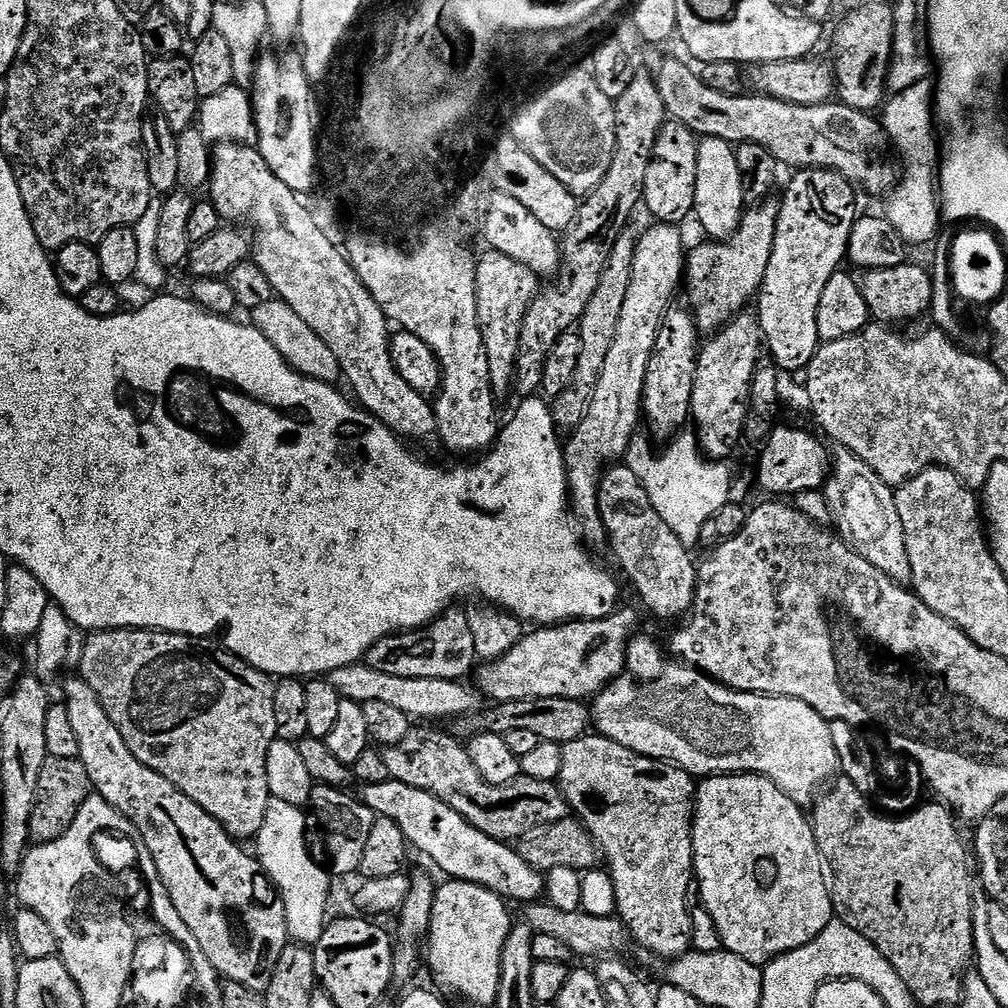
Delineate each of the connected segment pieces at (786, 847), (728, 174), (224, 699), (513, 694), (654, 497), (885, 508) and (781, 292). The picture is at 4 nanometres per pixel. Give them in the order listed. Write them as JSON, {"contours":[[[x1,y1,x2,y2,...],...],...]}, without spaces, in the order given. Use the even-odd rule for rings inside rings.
{"contours":[[[721,774,709,776,697,783,696,810,692,818,692,863,694,884,697,889,700,887,699,903,704,904,706,910,710,910,710,918,714,918,714,926,718,926,723,951,738,954,738,958,746,958,746,962,751,964,763,966,790,950,798,950,798,946,806,946,806,942,818,938,818,934,822,934,822,930,826,930,828,923,834,919,830,890,826,890,826,878,822,878,822,862,814,838,812,821,801,805,795,804,787,792,782,791,764,776]],[[703,137,698,143,698,182,694,194,694,220,704,227,705,237,716,242,729,240,738,230,746,211,742,174,738,170,736,149,722,138]],[[119,628,109,632,93,632,83,641,78,652,79,675,88,683,90,690,94,690,94,694,98,694,106,714,110,714,110,722,114,722,114,726,118,726,118,734,122,734,126,746,130,746,130,754,134,754,134,758,138,758,138,762,150,766,150,770,154,770,158,774,162,774,162,778,174,782,174,786,178,786,178,790,182,790,182,794,186,794,186,798,198,802,198,806,202,806,202,810,206,810,206,814,213,816,237,841,248,842,244,840,258,835,259,832,261,835,268,822,268,801,272,799,272,795,266,782,266,758,270,754,270,746,278,739,274,722,276,684,268,673,250,667,246,661,233,652,220,646,211,648,208,644,211,643,204,638,179,636,173,632,149,632,142,628]],[[623,608,611,612,606,618,569,620,562,624,540,626,529,631,520,639,518,646,510,650,510,654,481,663,475,669,475,687,480,689,485,698,497,704,522,699,568,698,584,702,589,698,595,698,606,685,625,675,626,672,628,645,637,629,635,630,635,614,630,609]],[[690,430,681,431,674,436,666,445,666,450,662,453,654,454,650,442,651,439,644,434,637,434,628,447,624,457,624,463,637,475,638,480,646,487,646,492,655,510,661,515,674,534,678,535,678,540,686,545,689,550,697,547,700,541,702,526,709,521,731,499,731,491,734,482,730,480,730,470,728,464,723,461,709,460,700,449,700,443,695,433]],[[837,447,830,456,830,475,822,489,828,514,835,531,845,544,866,558,882,574,889,576,898,584,907,585,912,578,910,556,906,554,906,540,902,530,902,518,898,518,896,493,893,485,882,482,862,458,850,450],[836,451,836,452,835,452]],[[806,168,795,173,796,176,788,184,784,196,779,197,780,213,778,226,774,230,774,250,770,253,770,266,766,266,764,287,758,296,758,319,764,335,766,352,771,363,781,373,800,372,807,369,814,354,821,346,818,334,818,302,822,302,822,290,826,290,826,282,836,272,841,271,848,254,848,239,854,226,858,209,856,209,857,189,842,174,831,172,825,168]]]}

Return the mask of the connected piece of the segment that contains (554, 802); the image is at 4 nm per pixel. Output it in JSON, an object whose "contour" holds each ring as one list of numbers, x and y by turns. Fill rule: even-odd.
{"contour":[[413,727,402,742,383,749,391,779,434,794,434,798,446,802,446,806,456,810,470,826,495,840,519,842,534,830,569,819,570,809,559,783,523,774,505,784,486,782,482,774,478,774,478,766,474,766,467,747,436,728,439,727]]}

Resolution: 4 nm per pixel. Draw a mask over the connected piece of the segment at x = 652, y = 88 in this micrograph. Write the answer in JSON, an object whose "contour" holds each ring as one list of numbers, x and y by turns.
{"contour":[[640,70,634,82,630,82,630,87,623,92,622,98,614,102,614,107,614,162,610,162,610,170,606,170,606,178,602,178,598,187,580,200,576,222,562,240,562,271,555,281,557,284,553,288,541,287,537,291,522,322,514,388,524,398,537,395,543,389,544,363,550,350,554,350,554,342,579,325,594,290,598,290,598,282,602,278,602,270,606,270,614,242,629,227,644,199,646,166,650,166,654,142,666,123,662,94,658,94,655,79]]}

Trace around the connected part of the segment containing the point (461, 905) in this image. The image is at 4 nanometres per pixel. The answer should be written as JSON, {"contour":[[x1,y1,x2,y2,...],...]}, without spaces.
{"contour":[[445,879,437,887,436,901,432,907,432,917,430,918,430,926,428,927,426,936,426,964,432,967,432,972,449,988,452,992,457,992,464,1000,469,1000,472,1004,488,1004,488,1006,495,1005,498,998,498,982,500,981,500,975,502,974,502,950,506,946,506,938,510,934,512,925,514,923,514,917,508,913,509,905,506,903,504,897,494,894,488,888,484,888,482,885,471,884,468,881]]}

